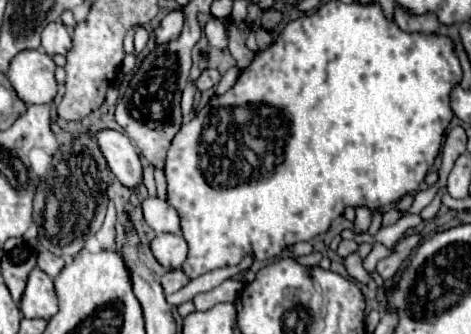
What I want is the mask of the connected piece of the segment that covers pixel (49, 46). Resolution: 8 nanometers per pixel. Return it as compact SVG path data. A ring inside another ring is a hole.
M62 20L50 22L42 32L42 50L46 54L54 56L54 54L68 54L70 48L72 48L70 34L68 34L66 26L62 24Z

